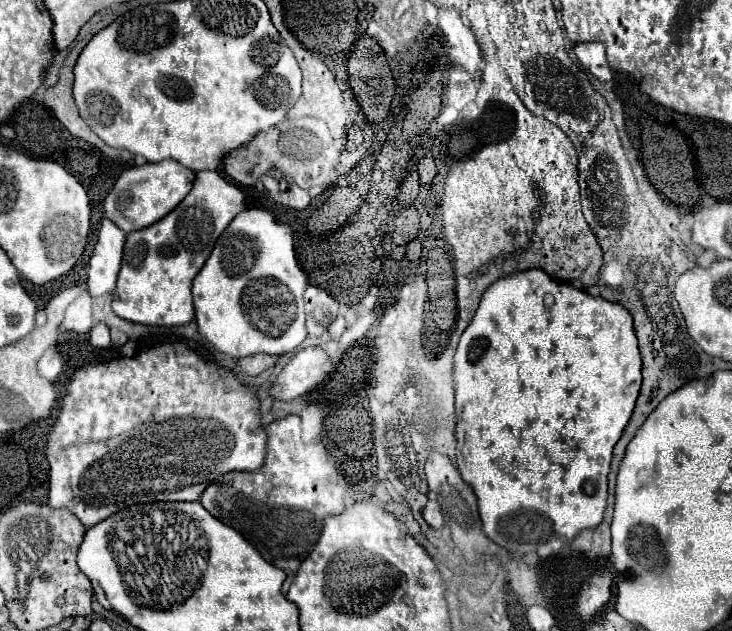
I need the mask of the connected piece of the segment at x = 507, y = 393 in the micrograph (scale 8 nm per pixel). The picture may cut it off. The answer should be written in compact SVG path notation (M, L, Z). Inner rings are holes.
M531 268L531 270L523 270L523 272L515 272L515 274L507 274L499 280L495 280L481 296L481 302L479 302L479 308L471 320L471 324L467 326L467 330L461 334L461 340L459 340L459 346L457 346L457 352L455 352L455 358L453 358L453 382L455 382L455 414L459 416L457 418L457 428L455 428L455 438L457 438L457 466L461 470L461 476L463 480L473 488L475 496L477 496L477 502L479 502L479 514L481 514L481 522L483 522L483 532L493 540L497 542L499 546L515 552L517 556L523 556L527 552L537 552L539 558L547 558L555 552L559 552L561 548L565 548L567 544L571 544L571 540L585 528L595 528L601 524L603 520L603 512L605 512L605 504L607 504L607 474L609 474L609 464L611 464L611 454L613 454L613 446L617 444L623 428L627 426L629 418L631 418L631 412L635 408L635 400L639 396L639 390L641 390L641 354L639 354L639 348L637 348L637 336L635 336L635 328L633 328L633 316L617 302L609 302L601 296L593 298L591 294L587 294L585 290L577 290L573 288L571 284L567 282L561 282L561 280L555 280L553 276L549 276L545 270L539 270L539 268Z

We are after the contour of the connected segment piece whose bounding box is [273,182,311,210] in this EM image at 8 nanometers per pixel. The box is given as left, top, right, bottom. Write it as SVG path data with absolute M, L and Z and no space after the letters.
M293 182L285 192L277 192L277 194L273 196L273 200L279 202L279 204L283 204L283 206L289 206L289 208L303 210L303 208L307 208L307 204L309 204L311 198L309 198L309 192L307 192L307 190L299 188L299 186Z

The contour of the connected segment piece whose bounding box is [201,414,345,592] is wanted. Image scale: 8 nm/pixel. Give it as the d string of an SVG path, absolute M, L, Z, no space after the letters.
M291 414L281 420L275 420L269 426L265 426L265 432L267 432L267 454L265 454L263 466L253 472L223 474L221 478L217 478L215 482L211 482L205 488L205 492L201 494L201 504L217 520L221 520L223 524L241 532L271 564L275 564L277 568L281 568L287 574L287 578L283 582L283 592L287 592L297 568L309 556L315 542L319 540L323 520L331 514L343 512L345 484L341 482L341 476L339 476L335 464L329 460L329 454L321 442L321 438L313 438L309 442L303 440L299 416Z

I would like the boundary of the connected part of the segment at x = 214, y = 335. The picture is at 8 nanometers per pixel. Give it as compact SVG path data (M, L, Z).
M245 208L223 230L205 266L193 280L193 304L199 334L219 352L245 358L251 354L283 356L307 336L303 290L307 276L299 268L293 232L263 208Z

